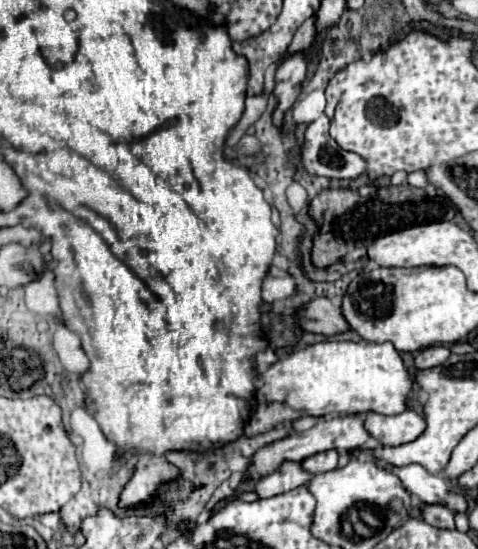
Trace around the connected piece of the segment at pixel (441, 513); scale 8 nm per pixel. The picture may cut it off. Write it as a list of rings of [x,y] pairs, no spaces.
[[[420,502],[418,504],[420,512],[422,512],[422,518],[436,526],[436,528],[454,528],[454,512],[444,508],[444,506],[438,506],[438,504],[426,504],[426,502]]]

